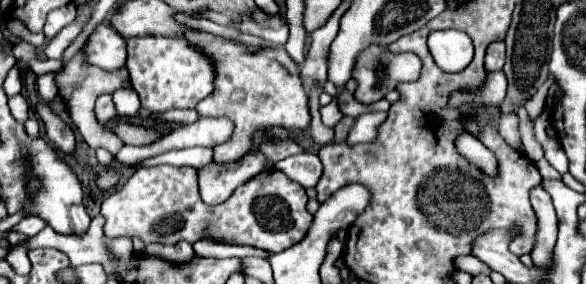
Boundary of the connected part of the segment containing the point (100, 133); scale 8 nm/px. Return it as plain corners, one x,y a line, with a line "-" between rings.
73,56
69,60
69,64
63,68
63,72
59,72
55,76
55,86
59,90
59,96
63,98
65,102
65,108
67,108
67,114
69,118
73,120
75,128
81,132
81,136
85,138
85,142
91,146
91,148
107,148
113,156
119,152
124,145
123,142
113,133
104,129
97,122
97,118
94,113
95,100
97,96
101,94
113,94
113,90
121,88
125,82
129,80
129,74
127,70
119,70
119,72
103,72
101,68
83,68
83,64
79,64
79,56

